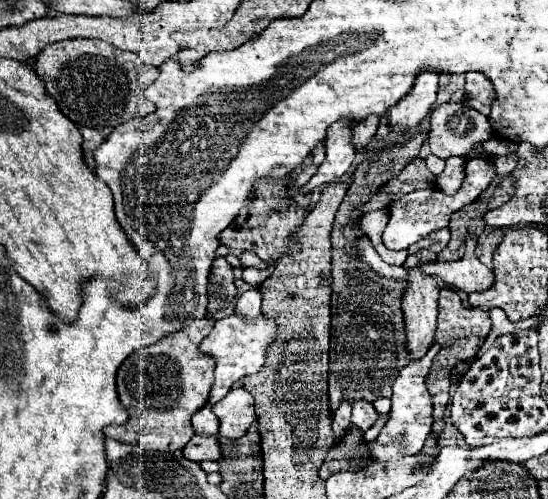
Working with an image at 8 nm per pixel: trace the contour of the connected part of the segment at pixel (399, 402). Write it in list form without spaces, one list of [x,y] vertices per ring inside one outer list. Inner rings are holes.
[[[433,345],[423,359],[417,359],[411,365],[403,367],[403,371],[399,371],[395,385],[393,385],[391,417],[389,417],[387,425],[383,427],[383,431],[379,433],[379,437],[371,445],[371,457],[373,459],[395,461],[395,459],[401,459],[407,455],[415,455],[423,447],[425,437],[429,433],[429,427],[433,423],[433,419],[431,419],[433,403],[431,403],[431,397],[427,393],[427,387],[425,387],[425,377],[427,377],[427,371],[429,371],[431,361],[437,355],[437,351],[439,351],[439,345]]]

